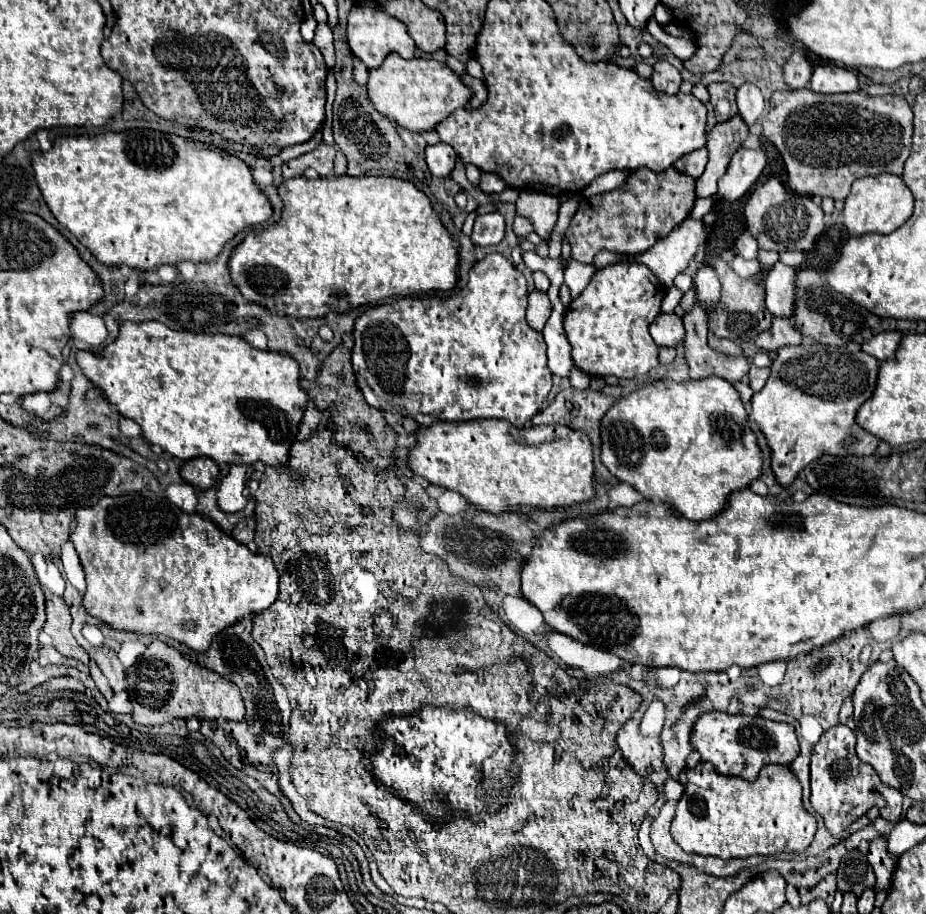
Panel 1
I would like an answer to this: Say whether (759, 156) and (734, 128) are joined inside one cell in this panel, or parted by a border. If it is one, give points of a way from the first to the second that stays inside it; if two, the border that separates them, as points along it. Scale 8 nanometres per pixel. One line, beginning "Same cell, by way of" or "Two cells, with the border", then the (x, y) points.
Two cells, with the border (718, 193), (719, 179), (726, 173), (731, 157), (741, 147)

